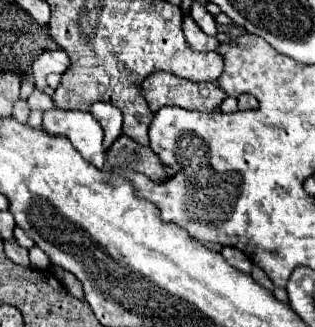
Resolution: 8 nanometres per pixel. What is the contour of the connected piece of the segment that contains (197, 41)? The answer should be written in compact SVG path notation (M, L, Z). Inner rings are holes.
M186 17L186 21L184 21L184 35L186 35L186 41L192 51L216 51L216 47L218 47L218 39L206 35L194 23L192 17Z

